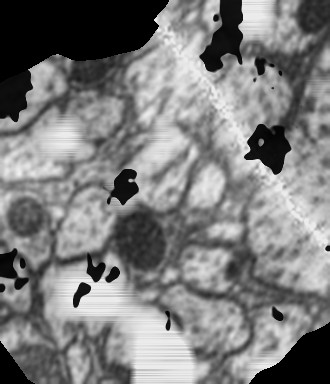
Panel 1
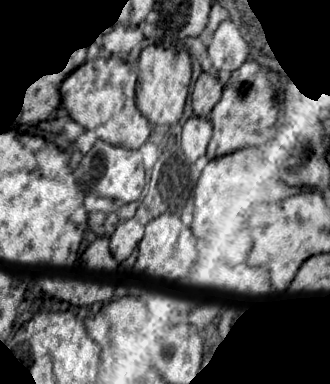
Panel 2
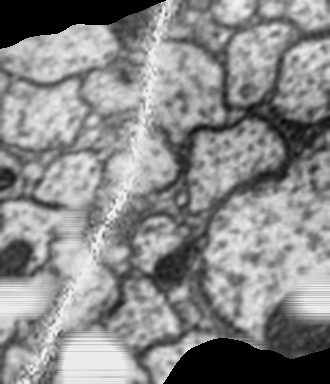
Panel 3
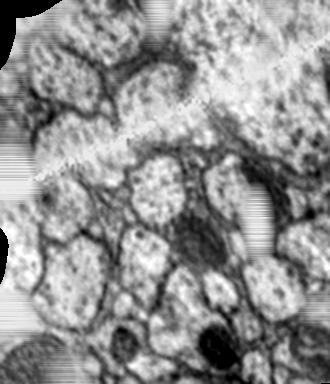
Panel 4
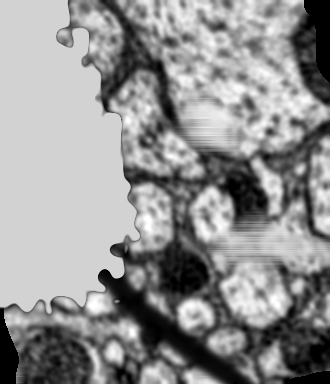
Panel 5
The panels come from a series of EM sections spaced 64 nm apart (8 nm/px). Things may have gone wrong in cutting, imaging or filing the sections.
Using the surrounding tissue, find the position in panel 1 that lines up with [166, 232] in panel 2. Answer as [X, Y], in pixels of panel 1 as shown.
[157, 194]

